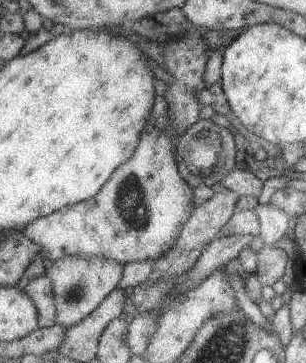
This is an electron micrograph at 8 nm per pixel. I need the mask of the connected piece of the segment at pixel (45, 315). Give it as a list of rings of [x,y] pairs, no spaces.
[[[48,271],[45,275],[38,277],[36,279],[30,280],[25,292],[34,300],[37,304],[39,311],[39,327],[49,328],[58,323],[57,321],[57,303],[55,300],[55,291],[53,286],[52,278],[48,275]]]

